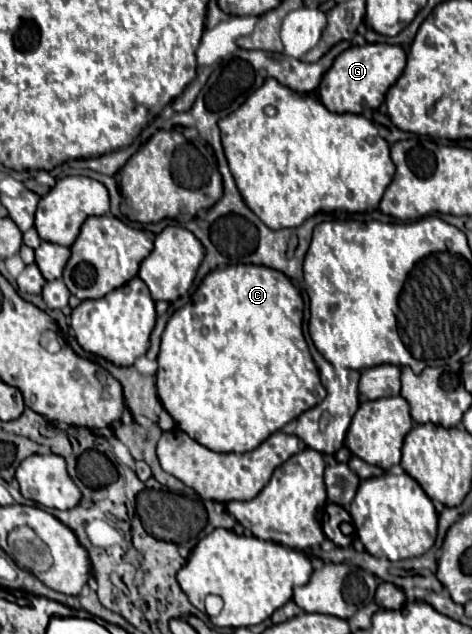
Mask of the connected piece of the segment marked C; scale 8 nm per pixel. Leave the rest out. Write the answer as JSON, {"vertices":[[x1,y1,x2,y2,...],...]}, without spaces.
{"vertices":[[229,265,229,267,223,267,223,269,211,271,203,279,199,289,193,293,191,303,185,305,179,313,171,315,171,319,167,321,165,331,161,335,161,347,159,347,159,357,157,357,159,369,155,374,155,383,157,393,159,393,159,401,167,409,167,413,173,417,177,427,183,433,187,433,191,439,195,439,197,443,201,443,203,447,207,447,211,451,217,451,217,453,245,453,245,451,253,451,255,447,259,447,269,435,279,431,291,419,297,419,301,413,305,413,307,409,321,403,325,399,325,389,319,381,319,369,317,369,314,360,311,359,309,347,307,347,303,331,301,331,303,307,305,307,303,297,299,295,299,291,291,283,291,279,287,275,283,275,281,271,275,271,275,269,269,269,269,267,263,267,263,265]]}

